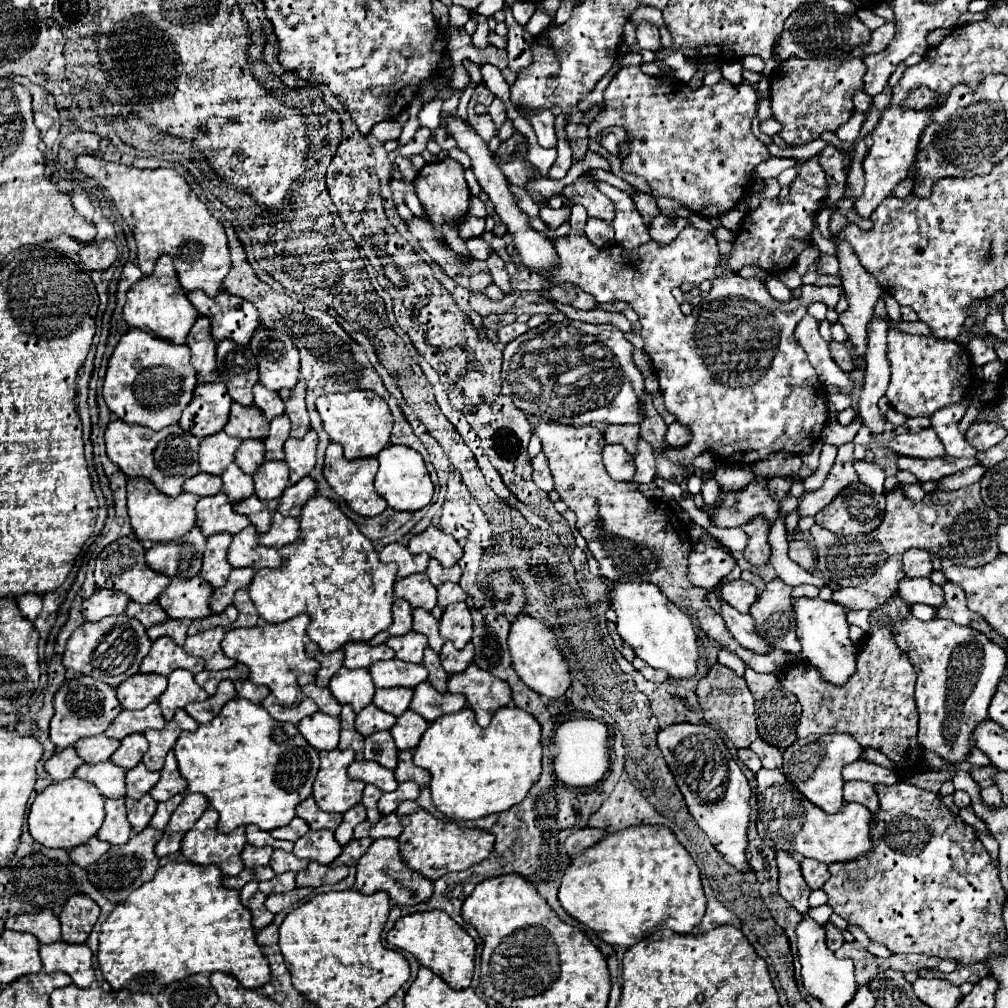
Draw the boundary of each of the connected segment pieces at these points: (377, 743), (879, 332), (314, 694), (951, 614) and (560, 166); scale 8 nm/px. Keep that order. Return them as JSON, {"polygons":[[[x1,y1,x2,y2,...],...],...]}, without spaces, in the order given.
{"polygons":[[[376,732,364,740,364,760,378,762,380,766,394,770,398,764,398,748,390,732]],[[872,316,866,342,866,378,858,410,872,434,880,434,884,430,884,416,878,410,878,400,886,394,890,382,890,364,886,360,886,332,888,320]],[[306,684,302,686,302,692,312,698,316,704,318,704,318,710,324,712,324,714,330,714,330,716,340,716,340,702,332,696,332,692,328,688,320,688,316,684]],[[946,582,946,584,942,584,942,590,944,590,946,600,944,600,942,608,936,608,936,618,946,618,946,620,952,620,960,626,972,626,972,628,976,628,978,632,984,632,984,634,986,634,986,630,992,630,982,620,982,616,968,610,966,596,964,596,962,588,958,588,958,584]],[[556,116,556,136,558,136,558,156,556,156,556,162,552,164,548,176,552,180,560,180,566,176,566,172,570,170,572,166,572,150,570,150,570,144,568,144,568,138,566,138,566,116]]]}

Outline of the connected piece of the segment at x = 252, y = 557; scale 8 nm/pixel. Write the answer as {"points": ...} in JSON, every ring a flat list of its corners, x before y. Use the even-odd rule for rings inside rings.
{"points":[[250,524,242,532,238,532,228,548,228,564,232,568,278,568,282,564,278,550,266,548,258,544,256,528]]}

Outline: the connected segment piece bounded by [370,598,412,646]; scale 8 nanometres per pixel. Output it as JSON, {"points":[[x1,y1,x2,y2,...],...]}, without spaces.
{"points":[[396,598,396,600,394,600,392,614,394,614,392,626,390,626,388,630,380,632,378,636,374,636,374,638,370,640,372,646,378,646,378,644,386,642,390,636,404,636,404,634,408,634,408,632,412,630,412,606,410,606,406,600]]}

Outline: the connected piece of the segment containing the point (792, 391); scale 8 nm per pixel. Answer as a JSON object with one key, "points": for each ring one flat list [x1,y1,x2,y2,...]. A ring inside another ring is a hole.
{"points":[[686,226,668,246,660,246,650,240,636,250,624,250,622,246,596,248,582,230,570,230,568,234,554,238,552,244,556,248,558,262,548,270,548,274,544,274,548,280,554,284,576,284,584,292,592,294,598,302,624,300,638,312,642,324,640,336,644,338,646,352,652,358,664,404,678,418,678,422,692,432,692,442,680,450,668,448,666,460,688,464,688,472,692,474,694,468,690,462,702,452,718,454,722,450,744,450,740,456,730,456,728,462,754,464,778,450,802,452,808,444,820,438,820,432,828,420,826,390,806,354,800,350,794,338,794,328,812,302,824,302,828,308,836,308,842,292,840,288,802,286,802,294,798,298,778,302,758,278,742,278,734,272,726,272,718,278,716,266,720,254,716,238,710,232,702,232,694,226],[704,280,712,280,708,304,696,306,690,316,682,314,672,290,684,282]]}

